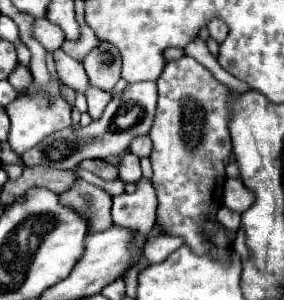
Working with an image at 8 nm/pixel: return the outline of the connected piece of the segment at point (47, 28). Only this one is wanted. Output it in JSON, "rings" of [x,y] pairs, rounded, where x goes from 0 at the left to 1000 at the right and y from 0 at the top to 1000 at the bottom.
{"rings":[[[127,63],[113,83],[113,123],[127,123],[162,170],[211,163],[225,137],[225,110],[204,83],[183,83],[169,63]]]}

